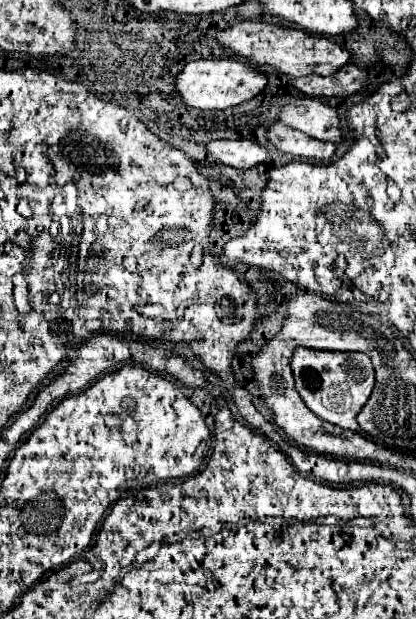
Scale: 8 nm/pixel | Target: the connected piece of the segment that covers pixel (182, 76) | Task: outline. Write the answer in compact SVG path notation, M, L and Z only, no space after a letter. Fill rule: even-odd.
M235 59L187 63L183 71L175 77L175 87L177 87L177 93L183 97L183 103L197 109L227 109L227 107L239 105L259 95L265 83L267 83L267 77L263 71L251 67L245 61L235 61Z

